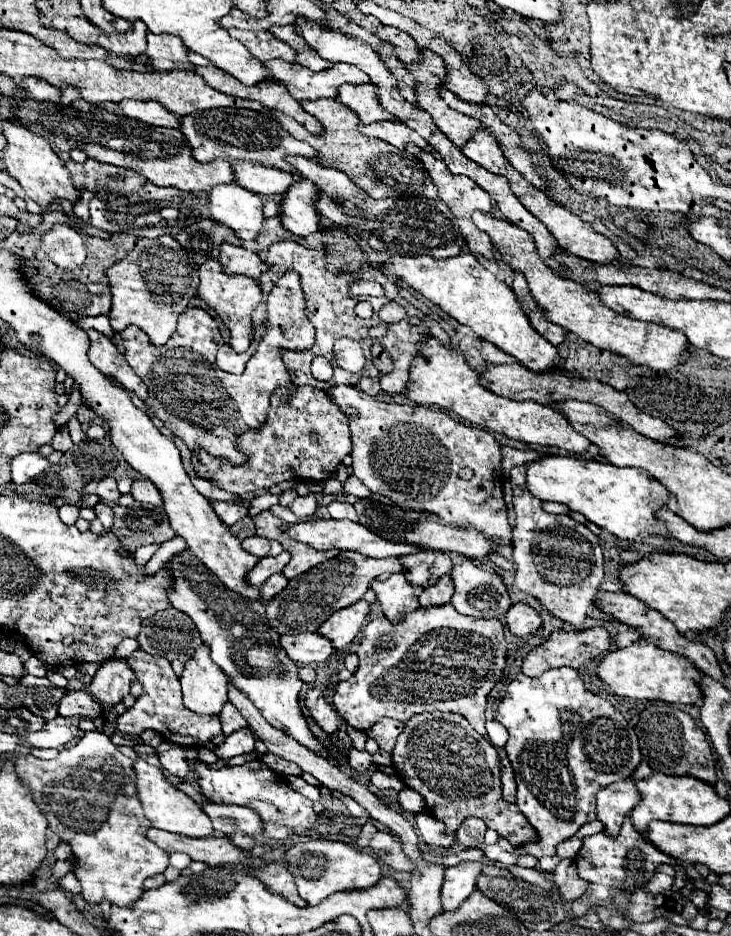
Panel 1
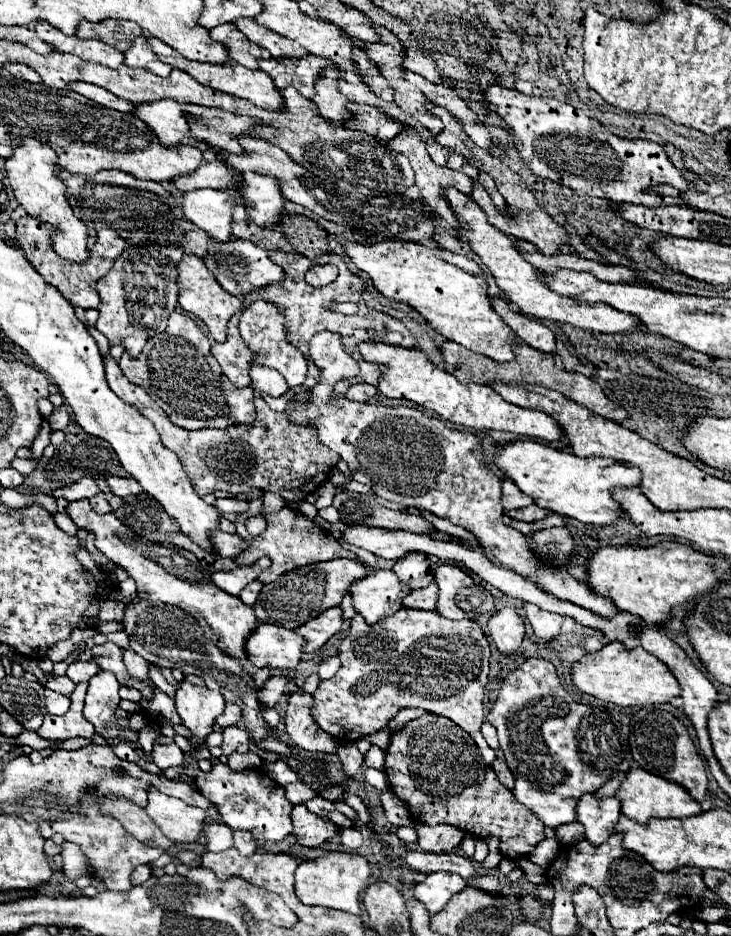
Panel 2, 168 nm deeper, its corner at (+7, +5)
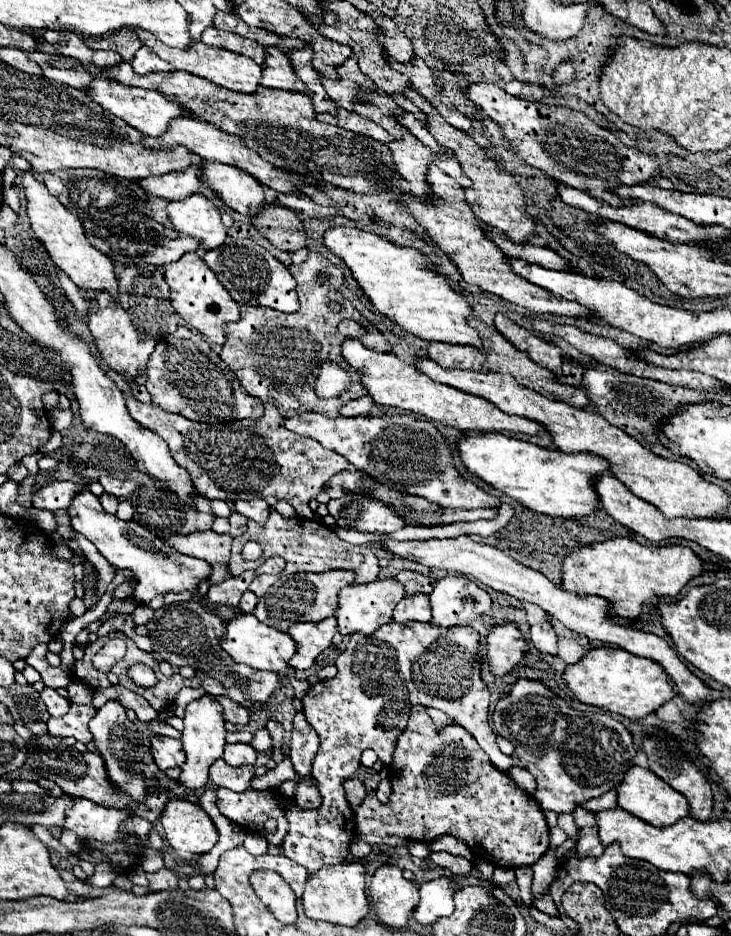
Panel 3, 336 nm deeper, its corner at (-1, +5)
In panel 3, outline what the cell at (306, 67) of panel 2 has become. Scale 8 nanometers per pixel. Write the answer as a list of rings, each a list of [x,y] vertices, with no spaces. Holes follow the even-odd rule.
[[[267,48],[265,52],[267,52],[267,58],[265,58],[267,66],[261,76],[261,86],[287,90],[287,92],[301,92],[309,96],[309,88],[297,80],[287,54],[277,48]]]

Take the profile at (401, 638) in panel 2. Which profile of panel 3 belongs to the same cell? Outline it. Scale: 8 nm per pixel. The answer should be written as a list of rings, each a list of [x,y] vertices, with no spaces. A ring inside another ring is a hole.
[[[389,622],[381,626],[375,634],[353,634],[343,654],[335,660],[337,676],[331,680],[323,680],[313,684],[305,698],[303,698],[303,714],[309,724],[319,734],[321,746],[313,760],[313,778],[319,784],[319,792],[323,796],[323,804],[317,809],[301,810],[291,803],[285,813],[289,822],[289,829],[283,838],[283,852],[289,860],[303,866],[309,874],[321,870],[327,864],[343,864],[349,846],[355,840],[355,824],[353,824],[353,808],[349,806],[343,790],[343,782],[351,778],[359,768],[359,756],[365,748],[377,752],[383,768],[387,770],[391,764],[391,756],[395,750],[395,740],[405,730],[409,710],[415,704],[429,706],[443,710],[449,714],[459,726],[463,726],[487,752],[493,766],[507,772],[513,766],[513,758],[505,756],[497,746],[497,736],[489,728],[489,690],[481,680],[481,656],[479,656],[479,634],[471,626],[457,626],[457,628],[439,628],[433,624],[421,622],[407,622],[397,624]]]

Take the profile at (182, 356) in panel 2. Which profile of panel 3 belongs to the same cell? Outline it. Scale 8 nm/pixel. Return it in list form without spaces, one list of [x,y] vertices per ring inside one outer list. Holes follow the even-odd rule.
[[[185,326],[177,328],[155,346],[147,362],[145,388],[151,400],[165,412],[177,412],[197,422],[233,422],[263,416],[261,400],[249,396],[217,352]]]

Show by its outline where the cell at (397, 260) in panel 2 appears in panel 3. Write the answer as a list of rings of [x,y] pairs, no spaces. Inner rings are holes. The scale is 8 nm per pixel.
[[[351,226],[325,230],[323,246],[347,264],[373,308],[395,322],[403,332],[429,342],[481,346],[477,332],[465,322],[465,316],[471,312],[465,296],[459,296],[443,274],[431,270],[417,250],[399,248],[375,234]]]

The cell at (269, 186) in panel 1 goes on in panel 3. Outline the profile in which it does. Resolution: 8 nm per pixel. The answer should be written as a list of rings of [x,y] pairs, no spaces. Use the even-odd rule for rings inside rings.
[[[195,164],[185,170],[179,170],[179,172],[137,180],[137,184],[147,194],[165,198],[165,200],[181,200],[189,194],[195,194],[203,186],[203,182],[199,180],[199,168]]]

